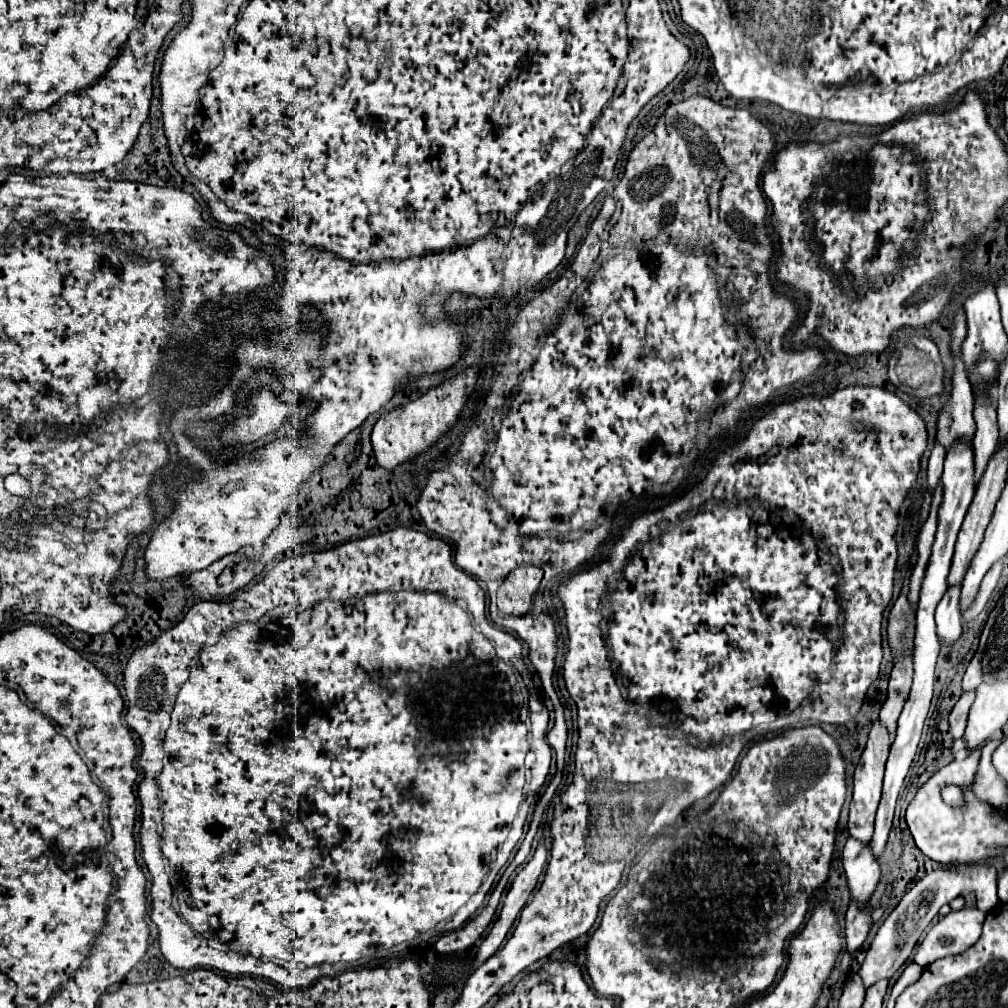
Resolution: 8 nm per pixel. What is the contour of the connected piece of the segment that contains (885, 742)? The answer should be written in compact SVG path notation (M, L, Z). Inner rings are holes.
M875 720L871 726L871 732L869 732L867 746L865 746L861 760L859 760L855 774L853 774L853 800L851 800L851 812L849 812L849 834L853 838L859 838L861 842L871 840L871 834L873 834L873 822L875 822L875 812L877 812L879 798L881 798L881 782L883 782L883 770L885 770L889 746L891 746L891 742L889 742L887 726L883 726L881 720Z

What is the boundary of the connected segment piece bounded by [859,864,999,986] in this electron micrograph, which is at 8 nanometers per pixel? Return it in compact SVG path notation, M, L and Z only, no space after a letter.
M967 864L967 866L957 866L957 868L951 866L951 868L935 870L927 876L923 876L919 882L915 882L905 892L905 896L901 898L897 908L885 918L885 922L881 924L881 928L877 930L877 934L871 942L871 948L859 970L859 976L863 978L865 986L871 986L879 978L891 978L901 968L901 964L909 958L919 936L929 928L929 924L937 916L939 908L943 904L949 904L953 898L967 896L969 892L975 892L977 908L981 912L989 912L991 908L995 908L999 904L995 868L989 864Z

